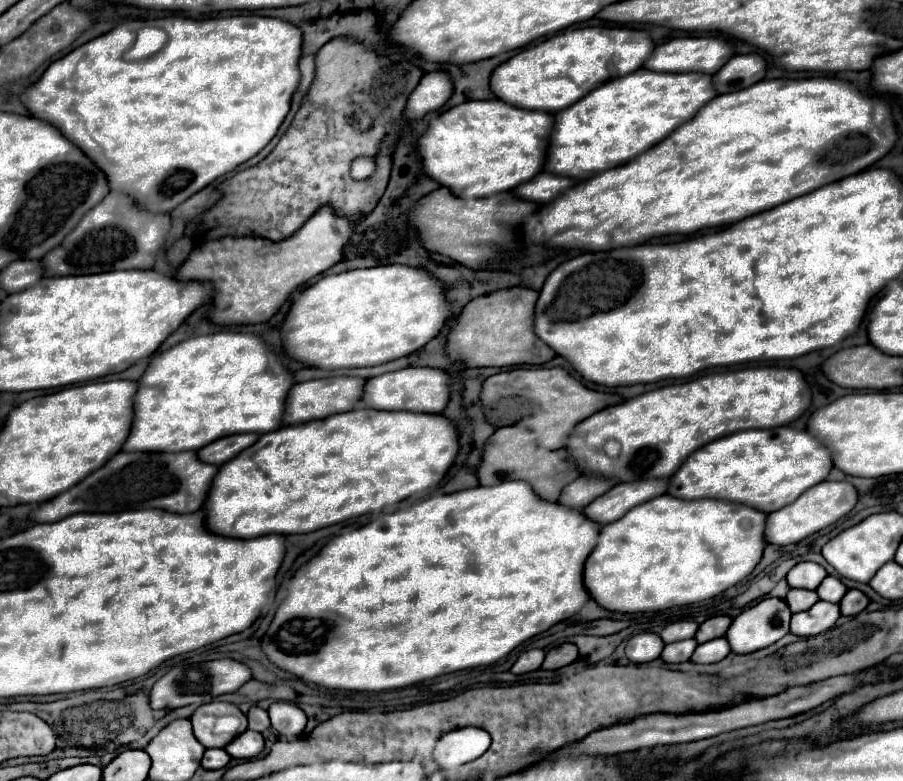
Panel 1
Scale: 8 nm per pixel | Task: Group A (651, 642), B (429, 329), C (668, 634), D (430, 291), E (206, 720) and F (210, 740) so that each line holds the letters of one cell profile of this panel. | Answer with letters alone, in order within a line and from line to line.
A
B D
C
E F

